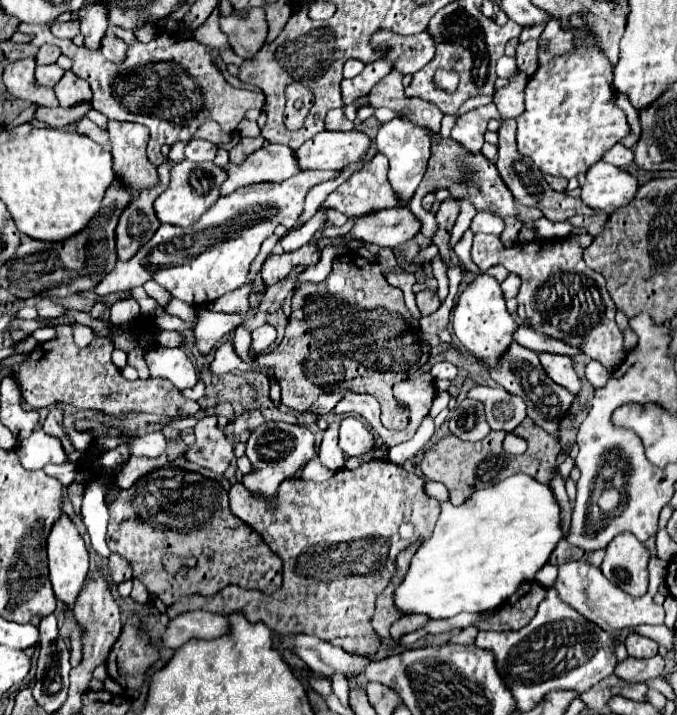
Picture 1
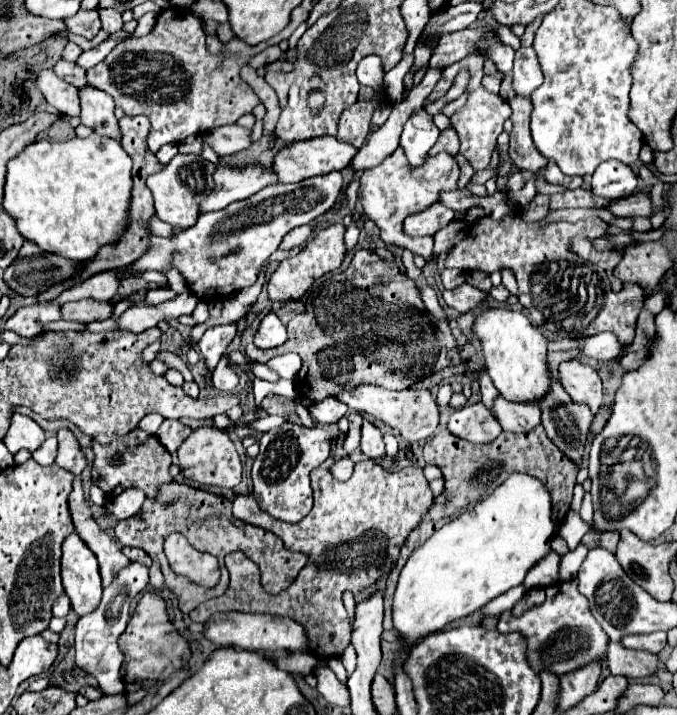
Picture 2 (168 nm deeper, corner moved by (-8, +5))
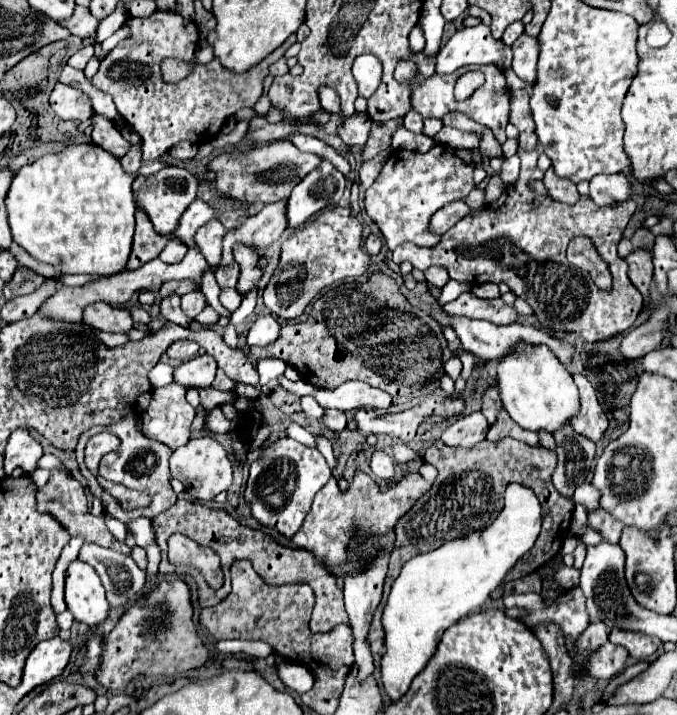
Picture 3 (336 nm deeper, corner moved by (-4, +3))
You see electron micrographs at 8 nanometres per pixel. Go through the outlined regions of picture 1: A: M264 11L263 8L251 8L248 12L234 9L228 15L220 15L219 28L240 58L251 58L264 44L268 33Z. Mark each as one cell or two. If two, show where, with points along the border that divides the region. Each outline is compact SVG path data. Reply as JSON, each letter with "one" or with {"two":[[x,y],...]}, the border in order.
{"A":"one"}

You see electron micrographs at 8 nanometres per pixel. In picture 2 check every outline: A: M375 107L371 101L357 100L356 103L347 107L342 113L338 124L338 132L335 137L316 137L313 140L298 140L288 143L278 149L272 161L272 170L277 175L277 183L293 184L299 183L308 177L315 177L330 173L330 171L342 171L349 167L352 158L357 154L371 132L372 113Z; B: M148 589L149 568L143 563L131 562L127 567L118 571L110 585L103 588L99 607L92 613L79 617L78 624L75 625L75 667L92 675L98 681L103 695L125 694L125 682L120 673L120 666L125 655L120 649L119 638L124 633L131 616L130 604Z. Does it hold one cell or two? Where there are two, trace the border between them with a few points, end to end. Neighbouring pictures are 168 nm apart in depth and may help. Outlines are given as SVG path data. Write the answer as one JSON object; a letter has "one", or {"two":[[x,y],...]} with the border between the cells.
{"A":{"two":[[335,135],[340,141],[349,142],[356,150]]},"B":"one"}

